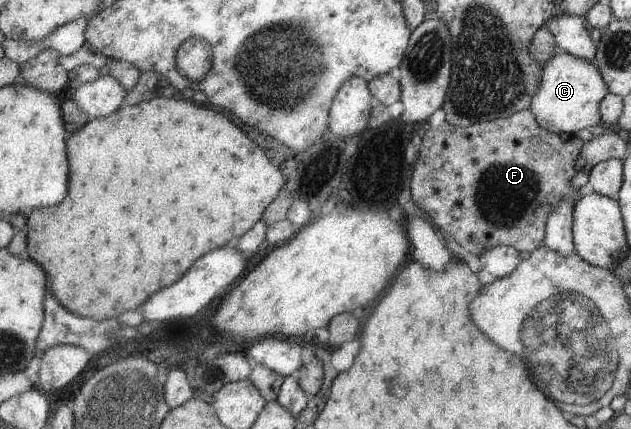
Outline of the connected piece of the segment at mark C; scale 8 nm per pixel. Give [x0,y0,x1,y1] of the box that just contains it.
[530,51,609,135]

